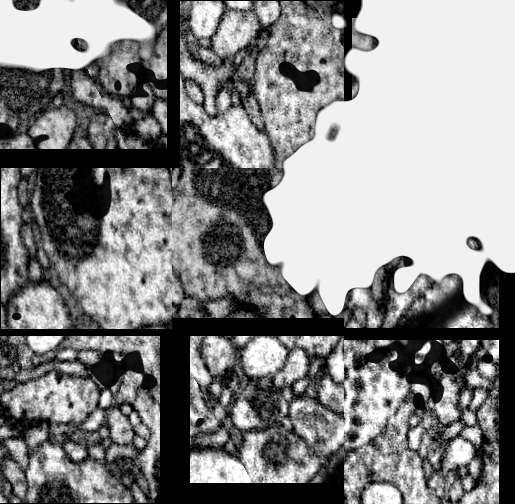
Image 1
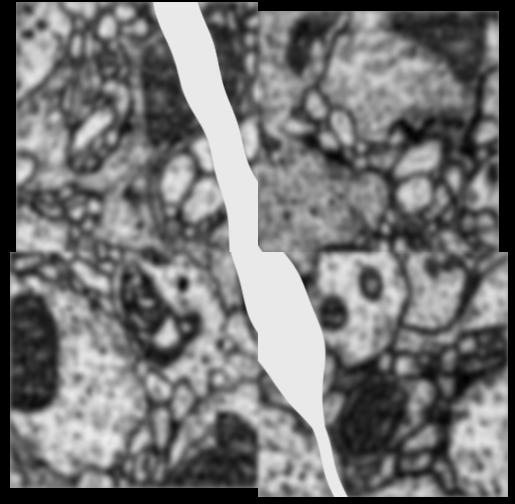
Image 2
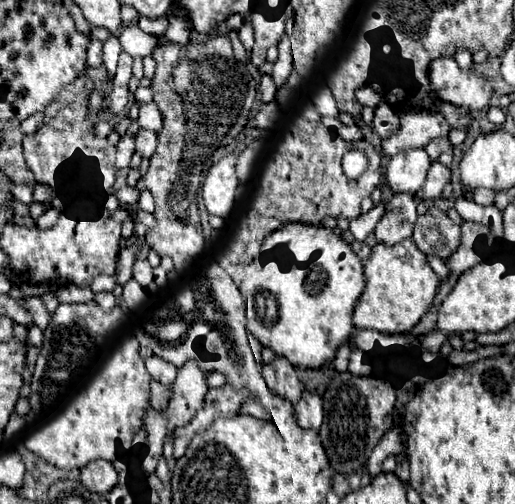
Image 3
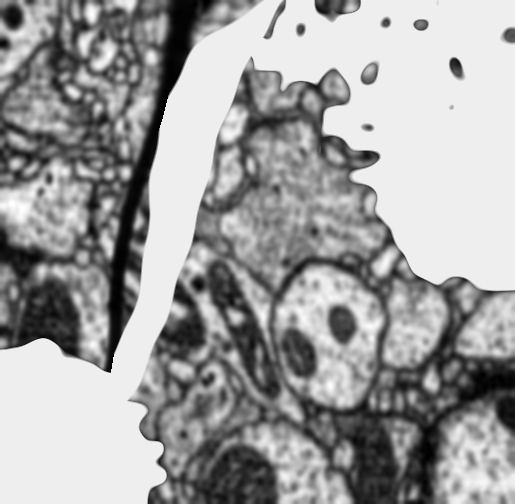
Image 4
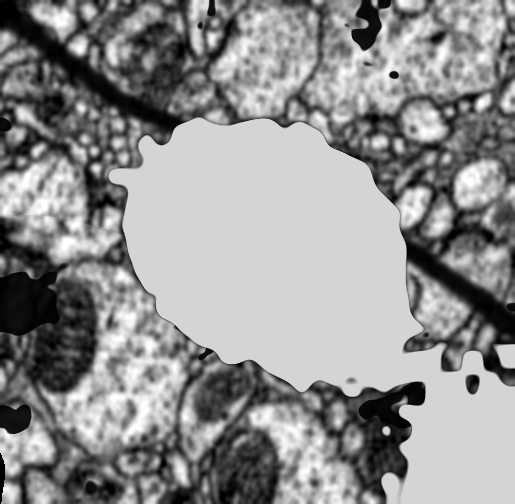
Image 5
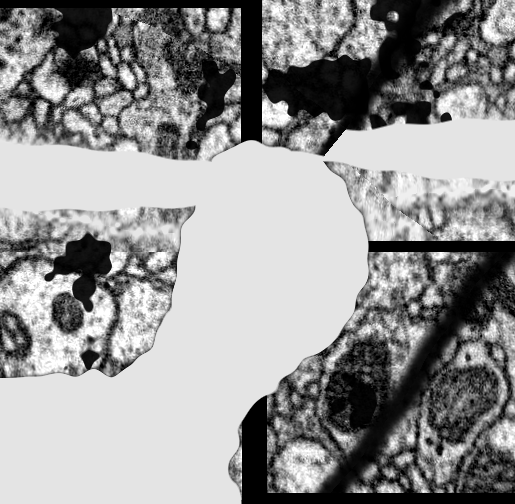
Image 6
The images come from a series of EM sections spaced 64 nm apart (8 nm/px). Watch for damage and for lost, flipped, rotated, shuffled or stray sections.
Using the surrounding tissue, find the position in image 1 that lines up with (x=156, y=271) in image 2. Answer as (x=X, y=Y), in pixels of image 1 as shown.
(x=210, y=123)

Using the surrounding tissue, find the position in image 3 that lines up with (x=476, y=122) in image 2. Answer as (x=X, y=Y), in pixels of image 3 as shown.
(x=449, y=105)

